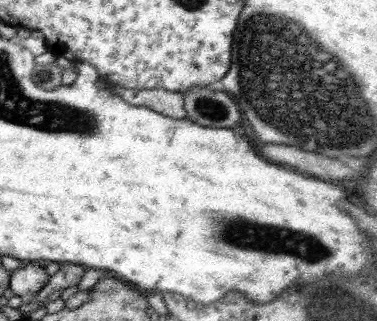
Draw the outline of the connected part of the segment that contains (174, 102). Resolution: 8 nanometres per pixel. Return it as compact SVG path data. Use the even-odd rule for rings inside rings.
M131 88L112 89L120 93L120 98L133 106L149 106L151 110L158 113L167 114L171 118L187 118L184 109L183 96L181 93L163 90L163 88L151 88L151 90L131 90Z

